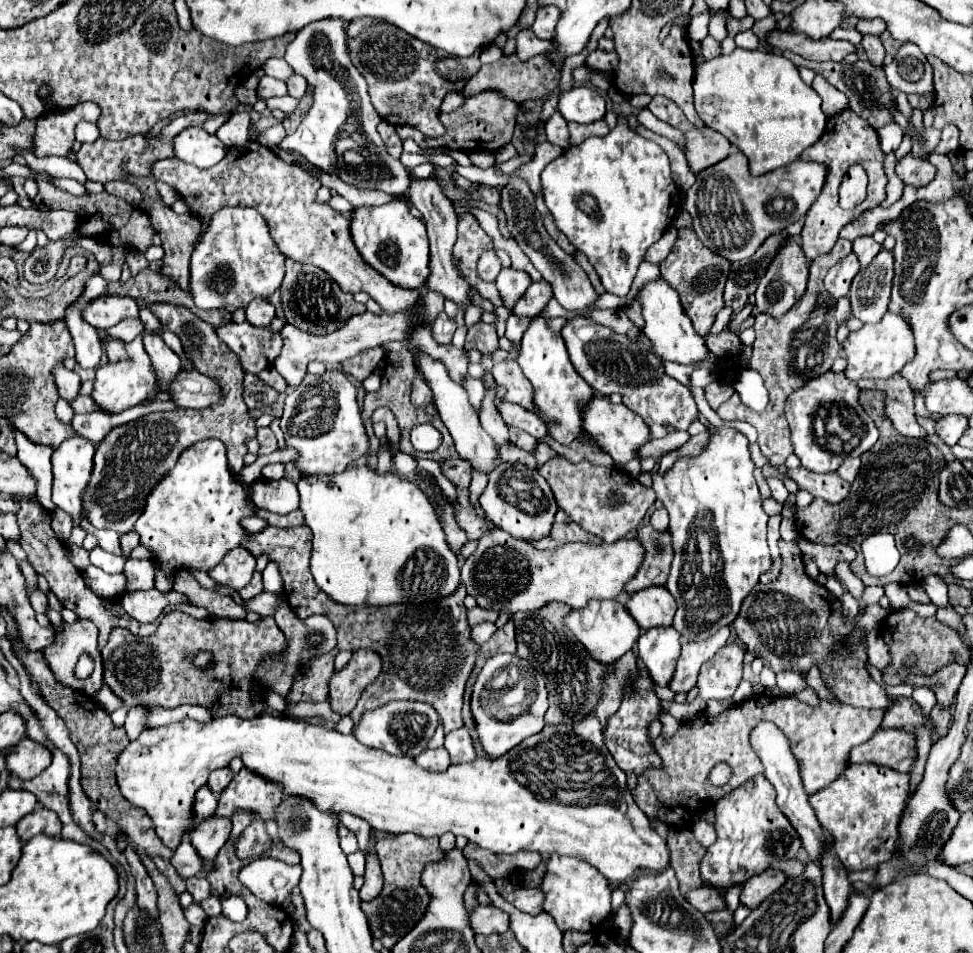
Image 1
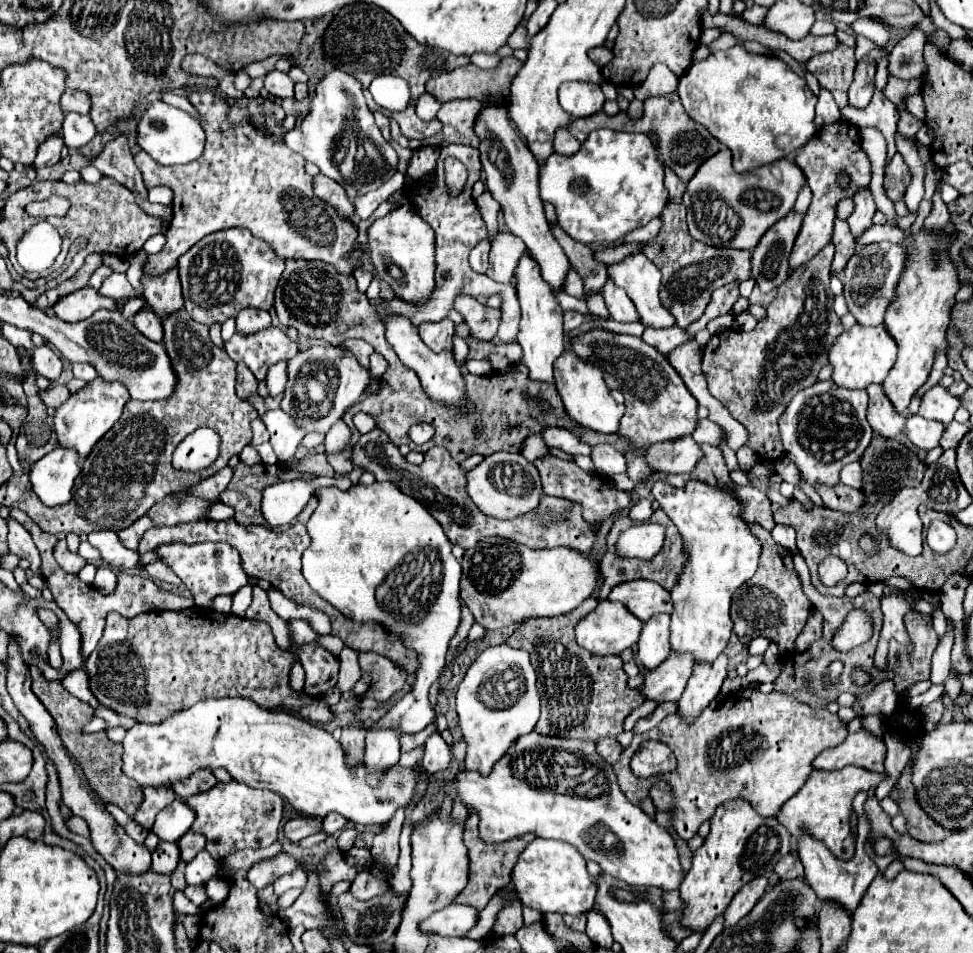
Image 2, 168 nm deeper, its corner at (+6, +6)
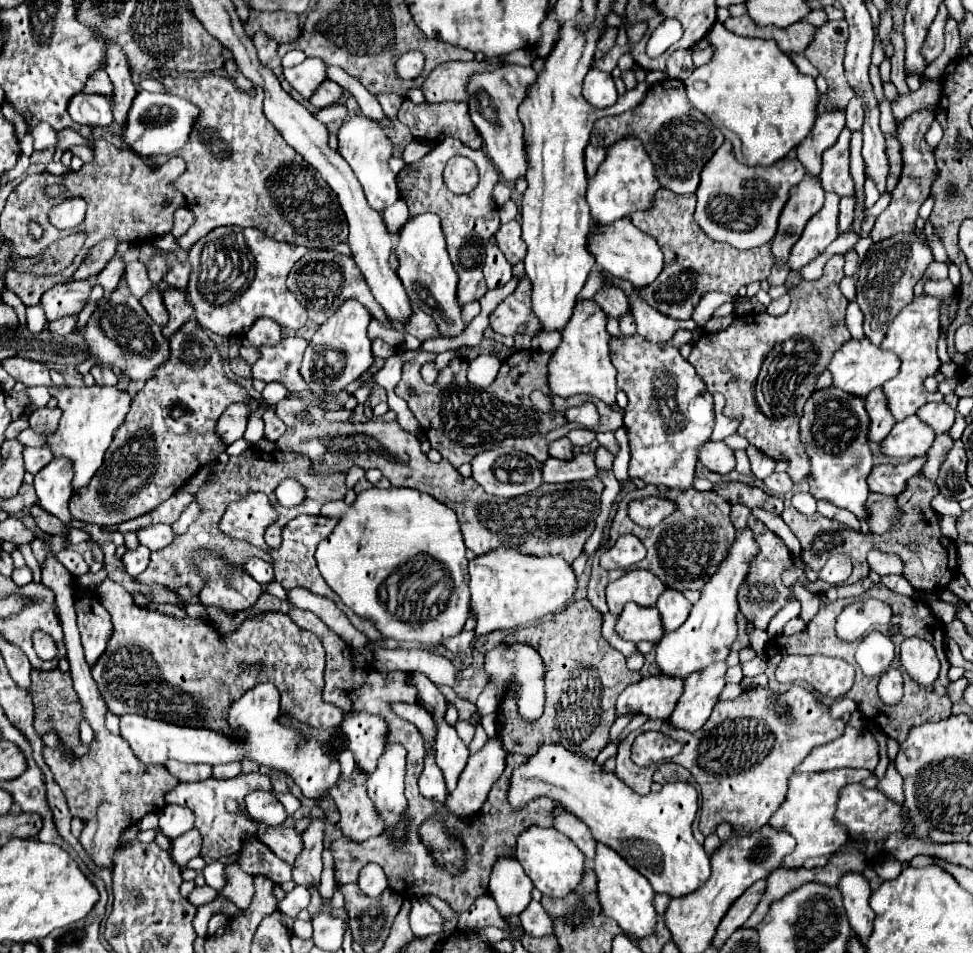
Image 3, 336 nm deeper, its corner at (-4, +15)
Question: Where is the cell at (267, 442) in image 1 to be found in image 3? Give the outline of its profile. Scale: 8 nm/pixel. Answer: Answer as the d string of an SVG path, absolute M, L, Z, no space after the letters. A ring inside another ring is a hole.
M268 409L266 413L264 413L264 437L266 439L270 439L270 441L276 441L284 431L286 431L286 425L278 419L278 415L274 413L274 409Z

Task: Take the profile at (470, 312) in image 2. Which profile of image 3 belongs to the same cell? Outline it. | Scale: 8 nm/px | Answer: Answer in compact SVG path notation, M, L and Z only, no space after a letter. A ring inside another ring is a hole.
M520 279L518 287L490 313L490 327L504 337L514 337L516 333L536 335L540 331L538 319L530 305L528 279Z

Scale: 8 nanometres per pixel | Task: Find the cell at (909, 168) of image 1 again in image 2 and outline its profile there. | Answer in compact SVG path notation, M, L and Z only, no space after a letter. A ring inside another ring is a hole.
M894 154L892 160L886 166L886 178L884 178L884 190L886 196L892 202L898 202L904 198L906 186L910 184L910 170L900 154Z

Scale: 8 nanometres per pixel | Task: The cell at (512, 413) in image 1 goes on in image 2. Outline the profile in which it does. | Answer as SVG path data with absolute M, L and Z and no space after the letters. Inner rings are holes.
M548 428L548 430L544 430L542 438L548 448L560 448L568 454L590 454L590 446L586 446L586 442L582 442L580 438L572 436L568 430Z

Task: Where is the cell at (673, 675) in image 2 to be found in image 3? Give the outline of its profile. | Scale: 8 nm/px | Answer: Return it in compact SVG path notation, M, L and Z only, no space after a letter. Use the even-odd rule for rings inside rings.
M648 675L642 681L630 685L618 697L616 709L618 715L624 713L644 713L650 719L666 719L674 711L678 697L682 697L682 681L674 681L674 677Z

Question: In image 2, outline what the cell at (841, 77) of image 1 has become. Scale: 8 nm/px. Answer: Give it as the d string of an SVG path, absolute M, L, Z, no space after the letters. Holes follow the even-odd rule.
M842 42L832 52L818 54L806 62L806 70L814 74L814 78L820 82L822 88L832 92L840 108L846 106L848 86L854 80L854 68L856 68L854 48Z

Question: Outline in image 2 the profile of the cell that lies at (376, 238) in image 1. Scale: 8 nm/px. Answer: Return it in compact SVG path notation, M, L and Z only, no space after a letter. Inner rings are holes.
M402 206L382 220L376 220L368 230L370 242L368 250L376 272L382 282L386 282L396 298L410 302L410 304L424 304L434 292L434 230L426 224L410 206Z

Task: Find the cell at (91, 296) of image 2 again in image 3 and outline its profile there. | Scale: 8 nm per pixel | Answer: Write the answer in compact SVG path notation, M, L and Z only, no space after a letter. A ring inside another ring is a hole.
M68 281L46 291L42 297L42 305L48 321L68 315L76 317L88 303L90 291L92 291L92 281Z

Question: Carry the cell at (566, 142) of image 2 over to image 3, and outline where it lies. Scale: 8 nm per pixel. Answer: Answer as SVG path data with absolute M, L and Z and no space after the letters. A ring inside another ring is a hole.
M592 143L586 145L584 163L586 163L586 169L588 169L590 175L596 173L596 169L598 169L598 165L604 161L604 157L606 157L606 149L602 149L602 147L594 147Z

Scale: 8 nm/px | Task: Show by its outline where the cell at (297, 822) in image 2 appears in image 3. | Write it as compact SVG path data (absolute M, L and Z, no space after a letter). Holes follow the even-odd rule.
M254 791L246 797L246 807L252 819L268 825L268 827L278 827L288 819L288 813L284 805L266 791Z

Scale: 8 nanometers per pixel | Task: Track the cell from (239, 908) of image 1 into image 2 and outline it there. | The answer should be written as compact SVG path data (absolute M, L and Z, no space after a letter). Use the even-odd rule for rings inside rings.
M214 876L214 878L210 878L210 880L206 882L206 894L208 894L208 898L214 900L216 904L224 902L224 898L228 896L228 890L230 890L228 882L226 882L224 878L220 878L220 876Z

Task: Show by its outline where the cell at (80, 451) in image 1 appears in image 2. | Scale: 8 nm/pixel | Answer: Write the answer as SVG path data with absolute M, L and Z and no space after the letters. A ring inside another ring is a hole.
M52 450L40 458L30 470L30 484L34 494L46 506L60 506L70 502L72 486L78 478L78 458L72 450Z

